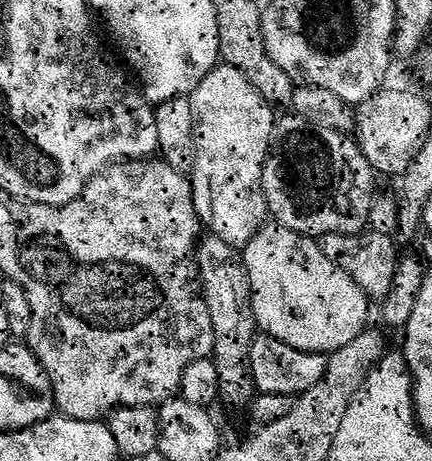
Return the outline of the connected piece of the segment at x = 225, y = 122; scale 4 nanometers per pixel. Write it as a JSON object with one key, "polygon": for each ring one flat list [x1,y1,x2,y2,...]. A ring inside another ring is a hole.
{"polygon":[[207,73,190,93,194,162,189,179,194,210,212,235,243,248,261,229,268,215,261,192,263,165,268,158,275,123,272,107,260,98,243,74],[203,182,207,182,209,203]]}

